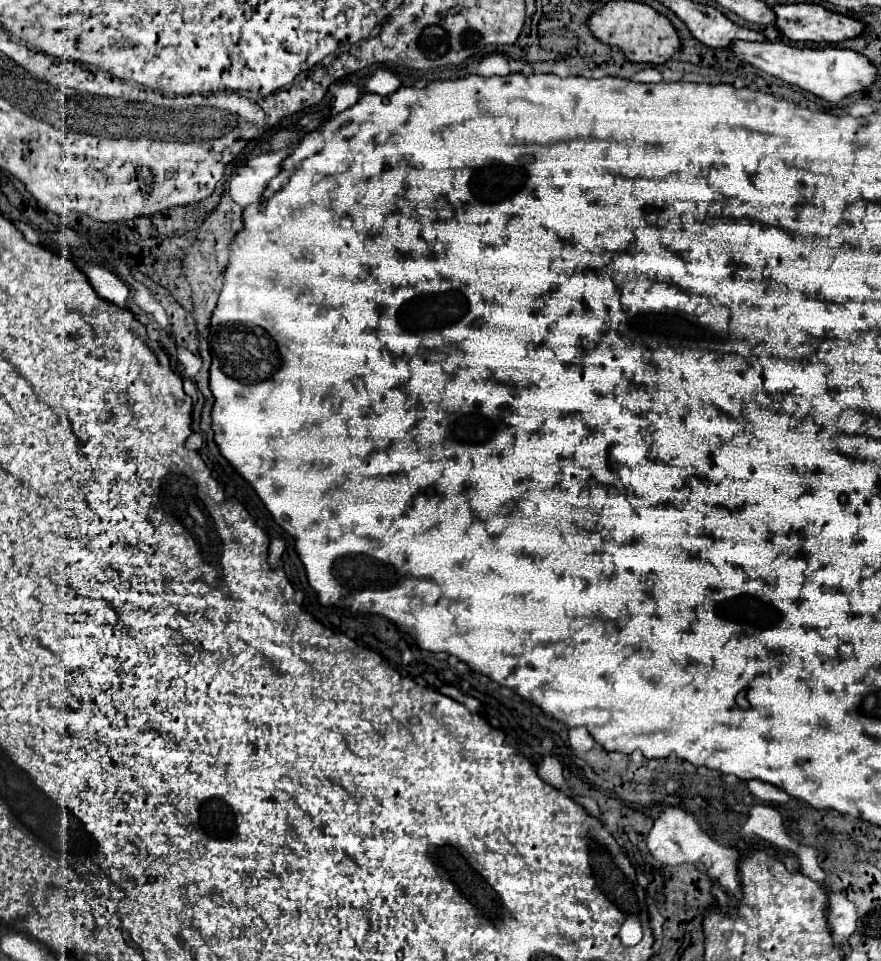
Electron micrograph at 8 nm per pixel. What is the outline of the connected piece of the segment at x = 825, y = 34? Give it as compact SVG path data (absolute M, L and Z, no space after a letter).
M779 4L773 6L773 10L777 14L777 30L797 42L841 42L861 36L865 30L865 24L861 20L831 12L819 4Z

